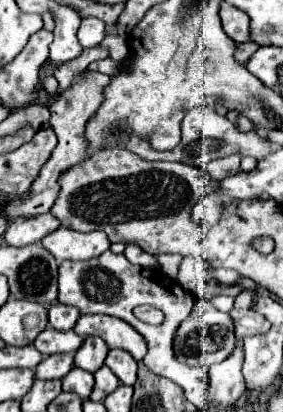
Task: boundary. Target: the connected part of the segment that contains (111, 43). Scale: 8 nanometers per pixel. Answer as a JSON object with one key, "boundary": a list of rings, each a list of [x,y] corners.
{"boundary":[[[108,34],[100,46],[106,46],[108,52],[110,52],[110,58],[112,58],[114,62],[118,62],[118,64],[124,64],[124,60],[126,60],[128,54],[130,54],[130,50],[128,50],[128,46],[126,46],[126,40],[122,40],[122,38],[116,36],[116,34]]]}

